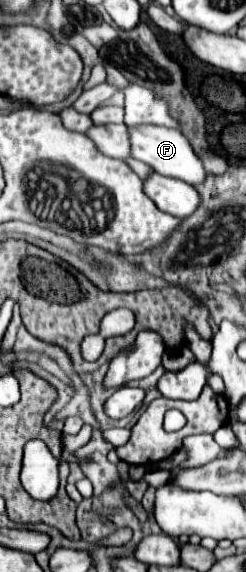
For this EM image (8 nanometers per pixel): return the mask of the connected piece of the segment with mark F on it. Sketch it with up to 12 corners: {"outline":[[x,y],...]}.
{"outline":[[127,127],[131,157],[195,185],[203,163],[179,129]]}

